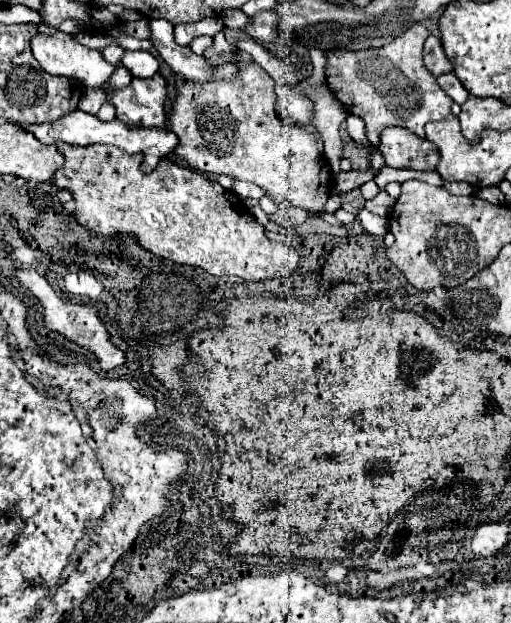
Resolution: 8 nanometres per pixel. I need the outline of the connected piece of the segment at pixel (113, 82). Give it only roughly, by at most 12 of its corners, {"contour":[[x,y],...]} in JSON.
{"contour":[[124,66],[110,76],[110,90],[118,90],[132,82]]}

